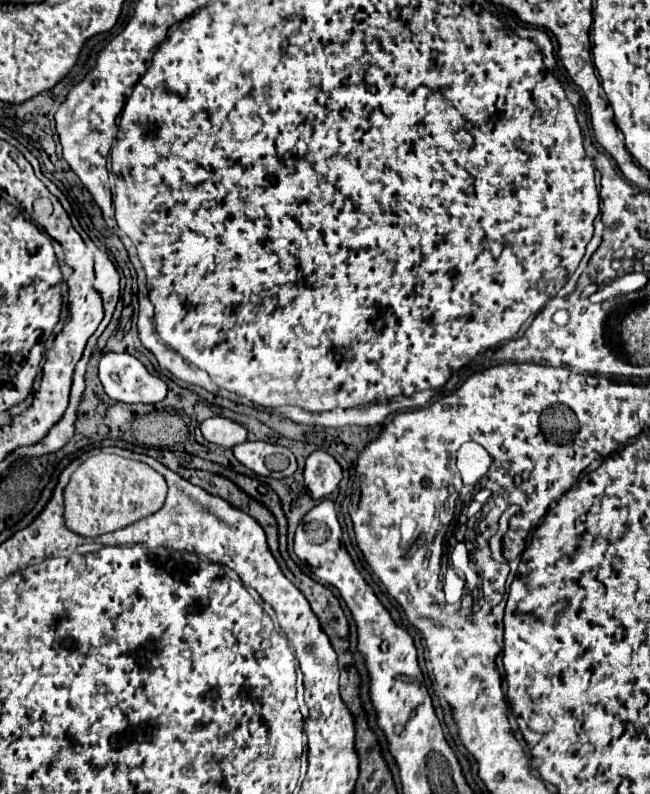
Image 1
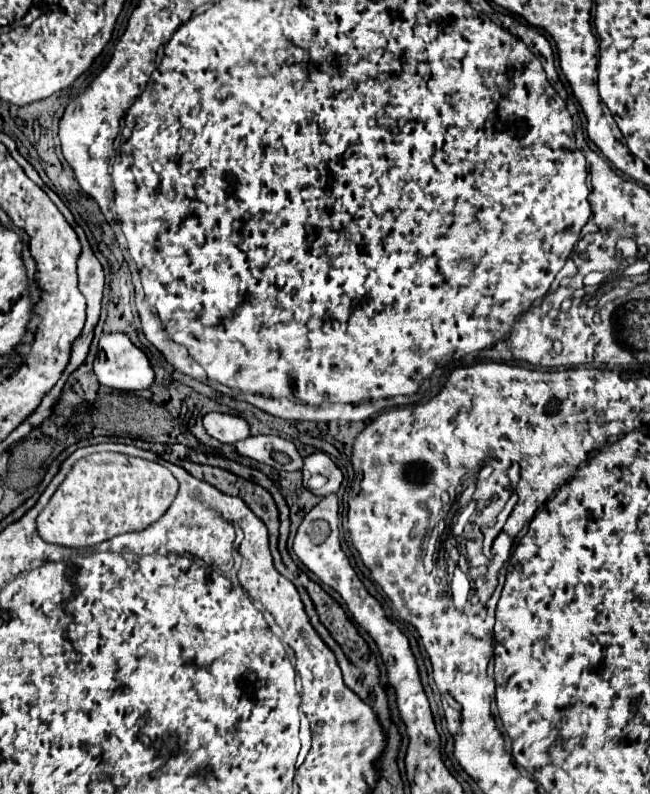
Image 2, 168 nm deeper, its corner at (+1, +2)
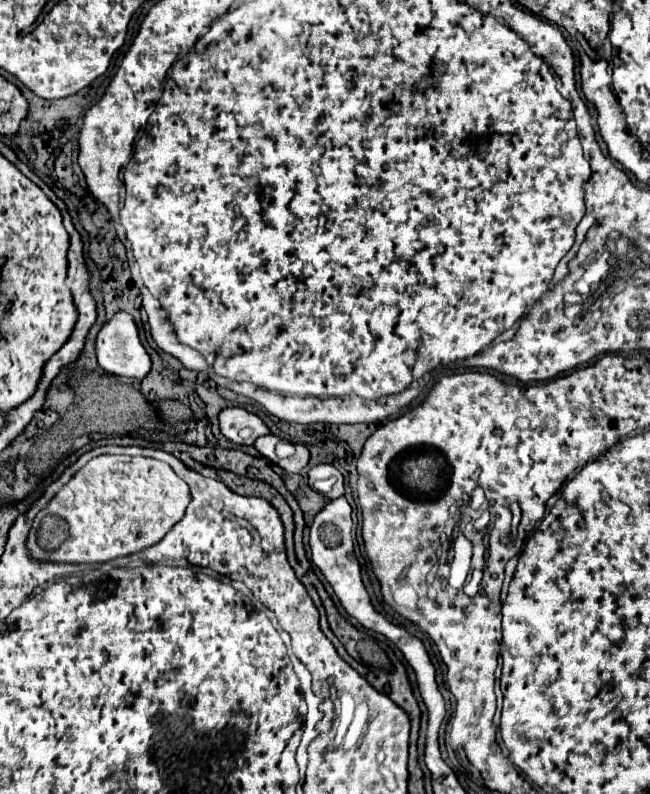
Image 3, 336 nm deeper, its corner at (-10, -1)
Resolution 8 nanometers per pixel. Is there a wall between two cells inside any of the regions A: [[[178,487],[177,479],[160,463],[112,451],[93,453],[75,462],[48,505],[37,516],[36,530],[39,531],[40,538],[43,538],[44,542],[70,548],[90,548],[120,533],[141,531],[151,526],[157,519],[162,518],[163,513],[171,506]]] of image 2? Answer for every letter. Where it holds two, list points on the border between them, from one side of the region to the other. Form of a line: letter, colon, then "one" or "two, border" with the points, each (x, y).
A: one

